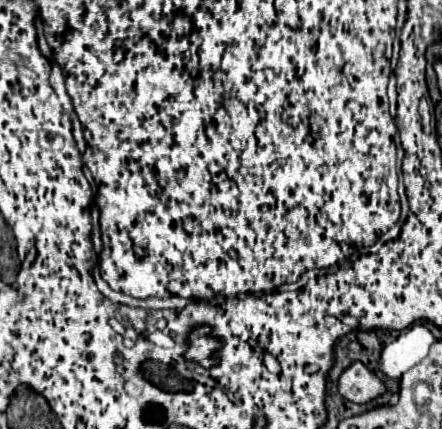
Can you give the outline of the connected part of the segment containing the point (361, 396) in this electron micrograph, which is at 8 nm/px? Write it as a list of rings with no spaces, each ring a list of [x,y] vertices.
[[[353,361],[337,379],[339,393],[353,403],[367,403],[379,397],[385,387],[375,373],[371,373],[361,361]]]

